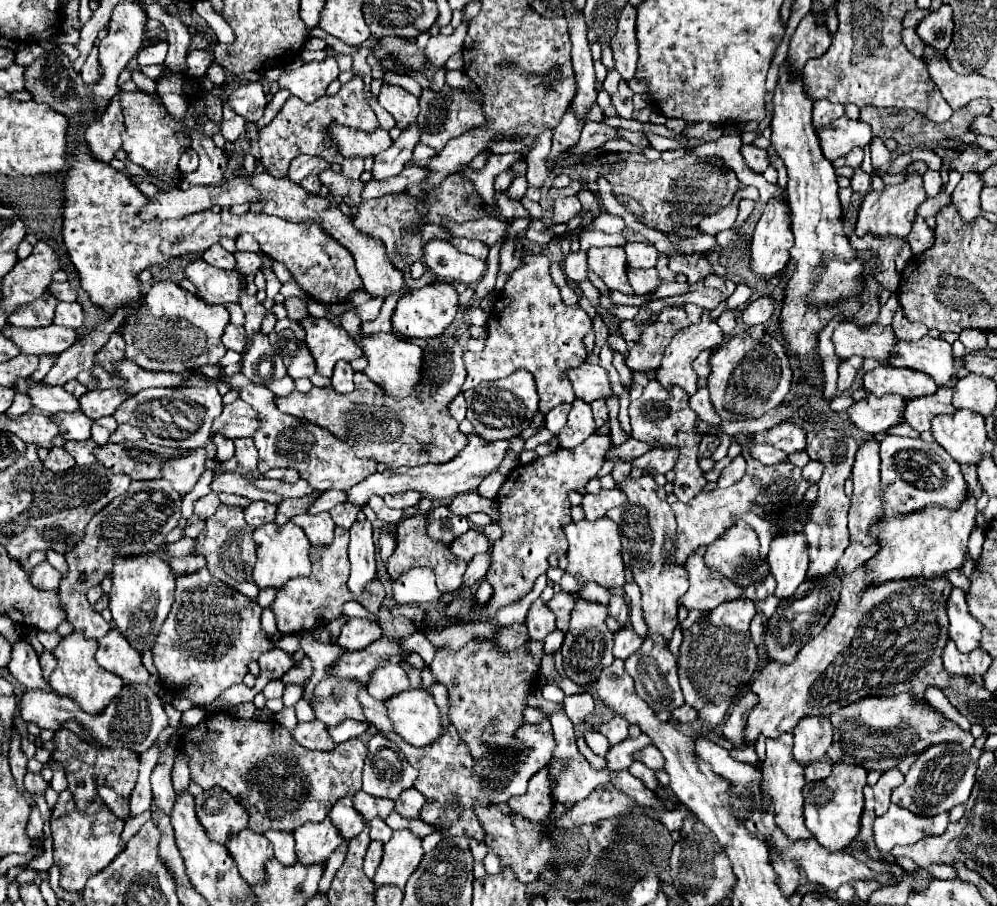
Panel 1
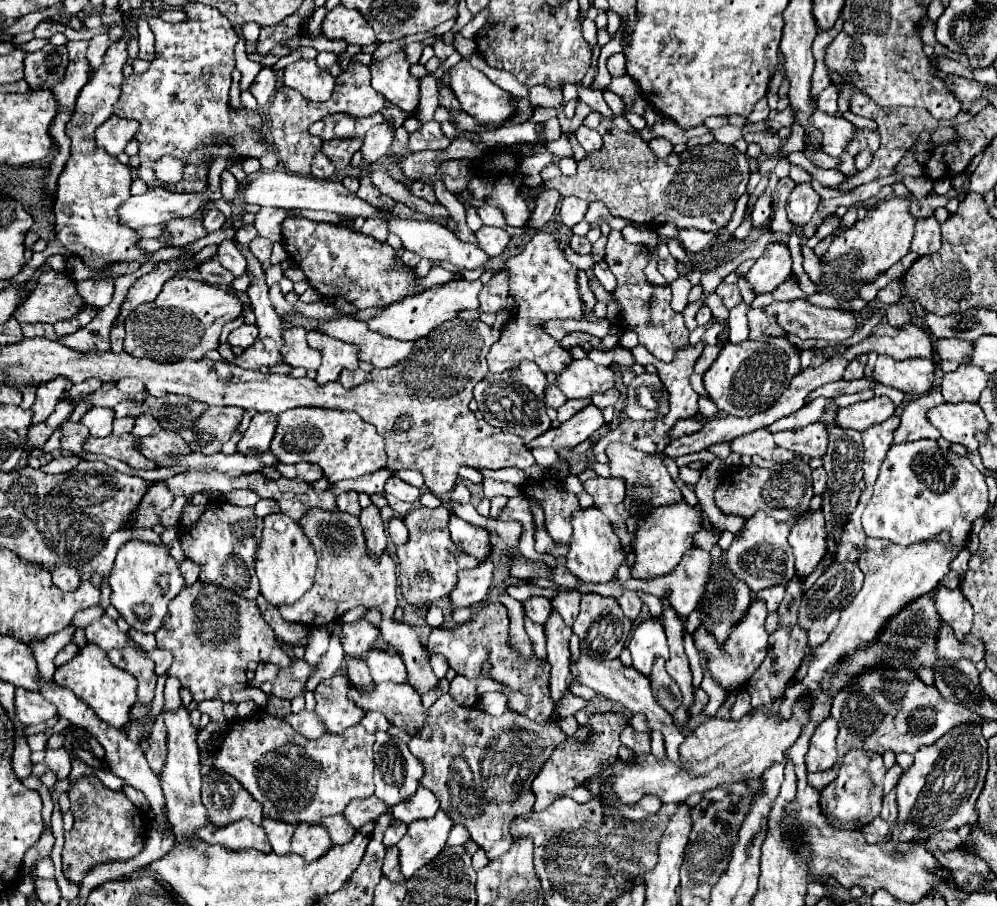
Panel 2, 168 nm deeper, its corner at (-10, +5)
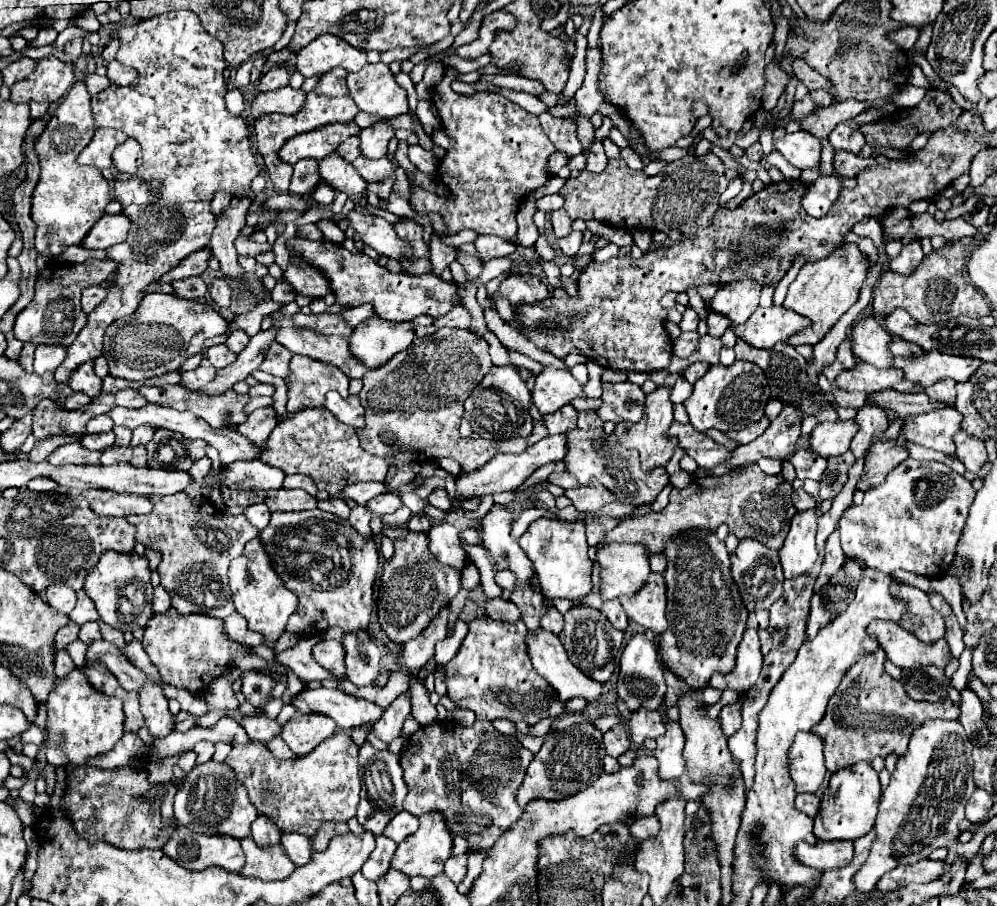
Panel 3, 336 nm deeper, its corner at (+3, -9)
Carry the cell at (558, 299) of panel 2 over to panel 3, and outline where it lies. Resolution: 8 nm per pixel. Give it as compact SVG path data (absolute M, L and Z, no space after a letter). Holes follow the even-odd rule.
M522 274L522 276L510 276L500 284L500 290L494 296L506 296L510 304L524 304L524 302L536 302L550 296L548 286L540 282L538 276Z

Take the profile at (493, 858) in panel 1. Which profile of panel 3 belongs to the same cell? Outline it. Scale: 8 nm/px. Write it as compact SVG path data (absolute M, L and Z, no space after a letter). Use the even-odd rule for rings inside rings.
M476 720L470 728L462 728L456 722L422 726L408 738L400 756L408 786L404 810L416 816L440 810L452 834L466 838L470 846L492 848L492 842L520 818L522 808L516 802L516 790L524 780L530 760L530 750L516 738L496 732L490 722Z

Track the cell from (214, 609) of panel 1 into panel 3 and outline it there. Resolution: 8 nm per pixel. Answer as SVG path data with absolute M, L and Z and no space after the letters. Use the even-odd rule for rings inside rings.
M170 608L168 612L154 614L148 620L144 628L142 646L150 656L152 664L158 668L164 682L176 688L198 692L198 690L204 690L210 680L214 680L214 672L222 676L230 668L228 664L234 658L246 656L246 648L236 646L236 642L228 642L228 638L220 634L220 626L222 626L222 620L218 618L208 618L200 614L180 616L176 614L176 610Z

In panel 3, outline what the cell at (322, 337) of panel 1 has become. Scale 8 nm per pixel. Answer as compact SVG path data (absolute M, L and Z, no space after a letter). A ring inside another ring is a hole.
M292 356L290 360L290 374L286 378L288 386L288 412L302 412L308 408L322 408L324 406L324 394L328 390L340 392L342 398L348 398L348 378L346 374L340 374L336 366L328 366L326 362L312 362L312 358L304 356Z

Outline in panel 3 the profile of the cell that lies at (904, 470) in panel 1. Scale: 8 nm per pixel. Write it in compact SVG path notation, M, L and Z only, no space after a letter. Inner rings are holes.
M908 458L888 474L884 486L868 490L860 506L848 508L842 514L842 550L882 574L902 568L918 576L938 578L950 570L956 538L960 538L974 494L972 484L950 466Z

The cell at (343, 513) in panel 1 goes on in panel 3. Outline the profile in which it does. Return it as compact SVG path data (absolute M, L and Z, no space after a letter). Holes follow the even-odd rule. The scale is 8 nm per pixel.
M328 498L328 500L320 500L318 502L318 508L320 510L326 510L326 512L332 512L340 518L348 518L350 516L350 508L348 504L342 500L342 498Z

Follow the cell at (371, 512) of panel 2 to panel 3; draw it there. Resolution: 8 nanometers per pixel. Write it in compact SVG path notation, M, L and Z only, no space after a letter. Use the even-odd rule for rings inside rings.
M354 506L352 508L352 514L348 518L348 522L352 524L354 530L358 530L360 534L364 534L366 538L372 536L372 530L370 530L370 518L372 518L372 512L366 508L366 506Z

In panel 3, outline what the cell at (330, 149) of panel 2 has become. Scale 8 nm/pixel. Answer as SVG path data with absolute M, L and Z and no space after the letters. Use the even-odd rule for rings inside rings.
M358 136L346 138L346 142L342 142L336 152L344 154L344 158L348 158L352 162L356 156L360 156L360 140L358 140Z

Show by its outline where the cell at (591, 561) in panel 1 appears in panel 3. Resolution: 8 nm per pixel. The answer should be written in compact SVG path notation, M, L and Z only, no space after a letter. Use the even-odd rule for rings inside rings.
M538 518L530 524L524 536L518 540L520 548L536 566L540 580L540 594L544 598L580 598L592 590L592 560L588 558L588 544L582 522L564 522Z

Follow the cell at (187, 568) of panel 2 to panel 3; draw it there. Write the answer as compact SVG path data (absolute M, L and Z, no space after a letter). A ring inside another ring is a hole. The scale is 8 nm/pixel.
M156 586L156 588L154 588L152 606L154 606L154 614L158 614L158 612L166 612L166 610L170 608L168 592L164 592L164 588L162 588L162 586Z

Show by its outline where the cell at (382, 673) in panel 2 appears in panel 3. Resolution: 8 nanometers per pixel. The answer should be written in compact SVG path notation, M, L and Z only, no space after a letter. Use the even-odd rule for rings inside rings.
M366 630L346 632L342 638L346 678L356 686L372 686L380 674L380 650Z

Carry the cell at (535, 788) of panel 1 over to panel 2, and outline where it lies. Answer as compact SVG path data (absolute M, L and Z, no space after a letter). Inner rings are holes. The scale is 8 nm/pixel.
M605 712L605 714L595 714L589 718L589 724L581 726L579 732L571 738L565 740L565 744L559 744L553 752L553 756L543 764L541 772L537 774L537 778L533 780L533 794L535 794L535 806L533 810L545 810L549 804L553 804L559 794L565 794L573 788L577 788L583 780L587 780L589 776L593 776L599 770L601 760L613 764L617 760L617 752L621 748L621 740L619 734L623 732L623 728L627 726L627 718L623 714L615 714L615 712Z

